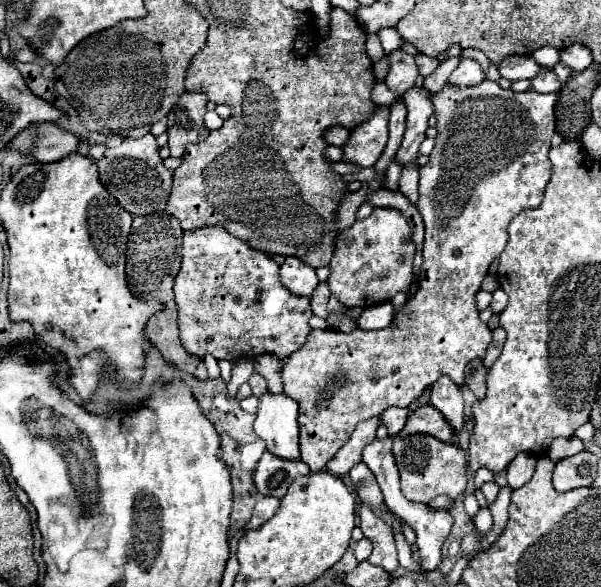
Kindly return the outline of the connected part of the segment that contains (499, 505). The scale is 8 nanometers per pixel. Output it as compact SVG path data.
M509 486L500 488L498 498L488 506L492 518L494 518L494 530L488 532L488 536L486 536L486 540L484 540L484 544L482 544L482 548L480 548L480 552L486 550L486 546L490 546L490 544L496 540L496 536L500 536L502 528L506 526L506 520L508 520L508 504L510 504L511 493L512 489Z

